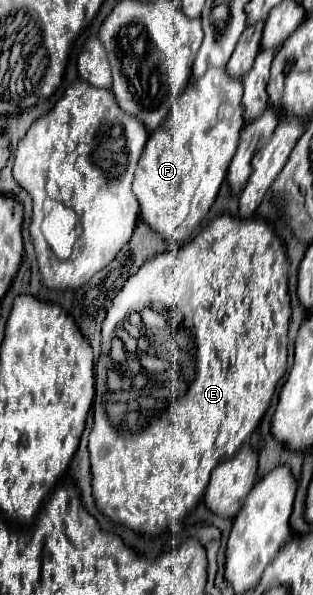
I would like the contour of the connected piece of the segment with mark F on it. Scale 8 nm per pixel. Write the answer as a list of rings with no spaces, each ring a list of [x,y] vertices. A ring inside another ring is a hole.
[[[209,68],[199,80],[191,80],[187,84],[183,96],[179,96],[179,102],[171,110],[169,118],[155,132],[151,132],[145,150],[139,158],[139,166],[135,170],[133,194],[139,200],[141,218],[147,220],[147,224],[167,240],[183,242],[185,236],[189,238],[209,212],[211,204],[215,202],[219,186],[225,180],[229,162],[239,144],[239,132],[245,124],[241,96],[241,78],[229,76],[225,68]]]

